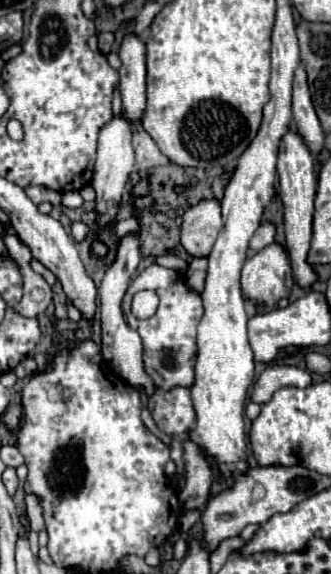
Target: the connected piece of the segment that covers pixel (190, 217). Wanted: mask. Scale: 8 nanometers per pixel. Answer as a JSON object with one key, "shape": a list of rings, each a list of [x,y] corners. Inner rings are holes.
{"shape":[[[202,199],[182,215],[182,245],[192,257],[206,257],[214,247],[220,227],[220,201]]]}

